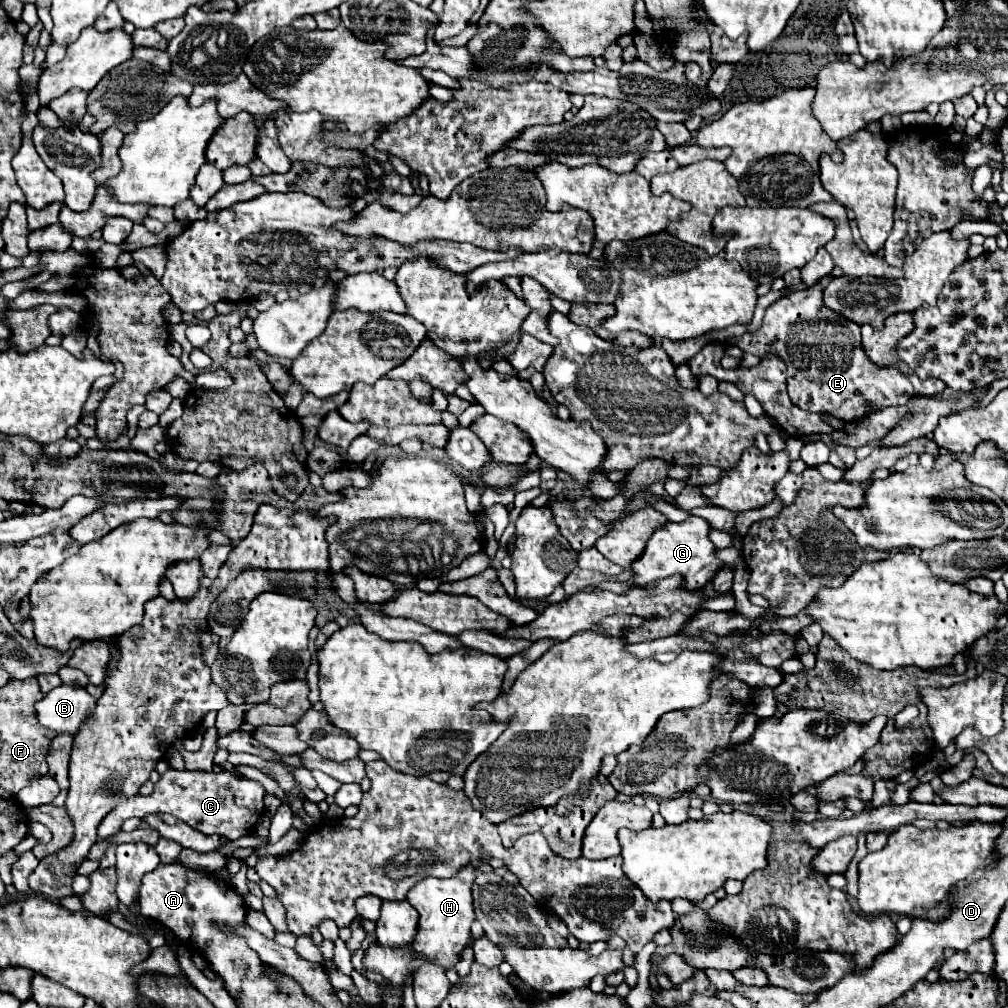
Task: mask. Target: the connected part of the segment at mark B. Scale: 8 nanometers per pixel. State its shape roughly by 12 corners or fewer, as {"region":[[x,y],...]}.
{"region":[[60,684],[36,702],[40,724],[76,734],[96,700]]}

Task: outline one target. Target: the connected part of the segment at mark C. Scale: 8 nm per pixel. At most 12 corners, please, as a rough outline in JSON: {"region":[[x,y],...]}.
{"region":[[230,772],[160,776],[100,822],[172,814],[202,834],[248,836],[264,788]]}

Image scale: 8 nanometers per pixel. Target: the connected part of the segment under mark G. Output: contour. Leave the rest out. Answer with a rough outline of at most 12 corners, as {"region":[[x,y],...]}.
{"region":[[666,522],[630,564],[632,584],[682,574],[690,588],[724,566],[710,524]]}

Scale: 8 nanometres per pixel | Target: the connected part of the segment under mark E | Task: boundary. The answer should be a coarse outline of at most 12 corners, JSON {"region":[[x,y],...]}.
{"region":[[818,284],[776,300],[738,344],[788,366],[790,400],[856,422],[912,384],[880,368]]}

